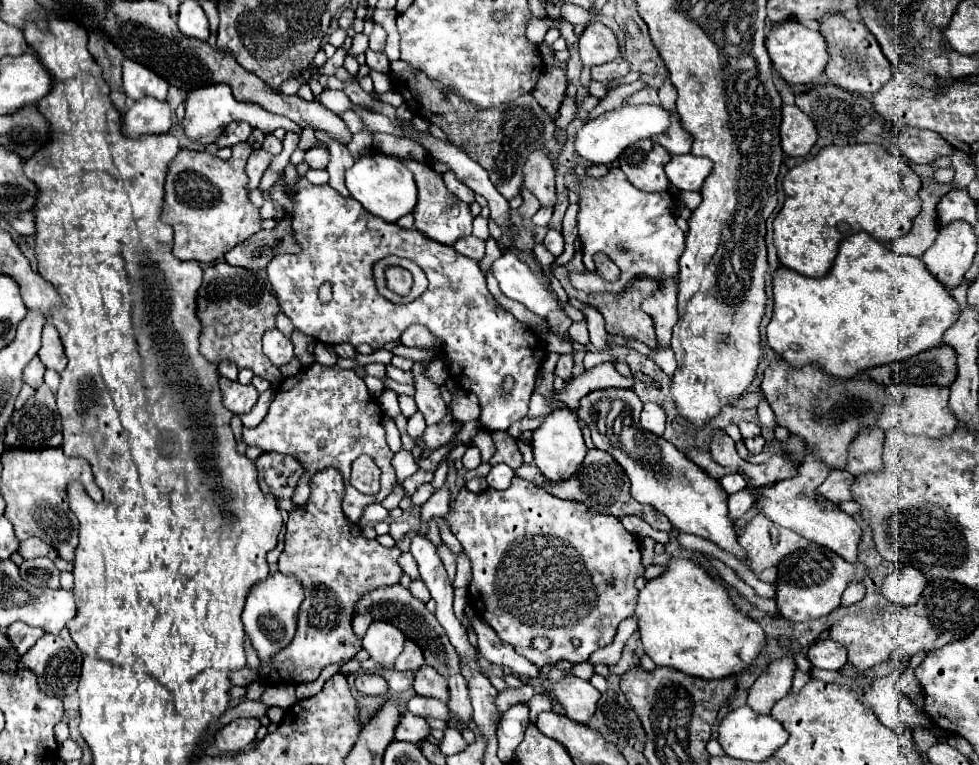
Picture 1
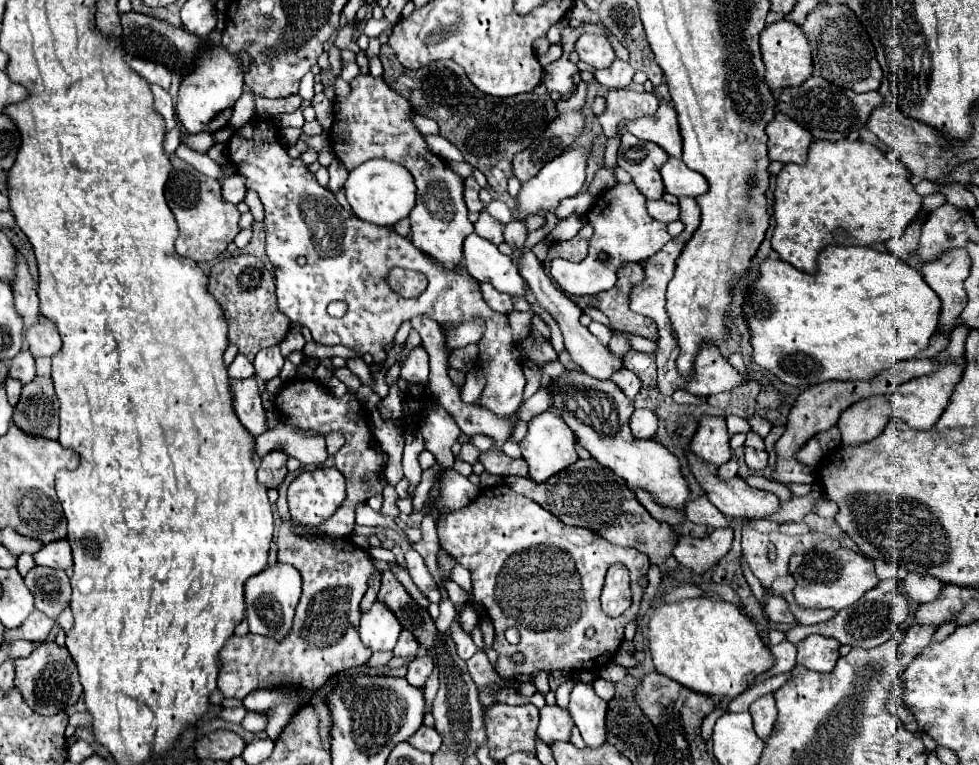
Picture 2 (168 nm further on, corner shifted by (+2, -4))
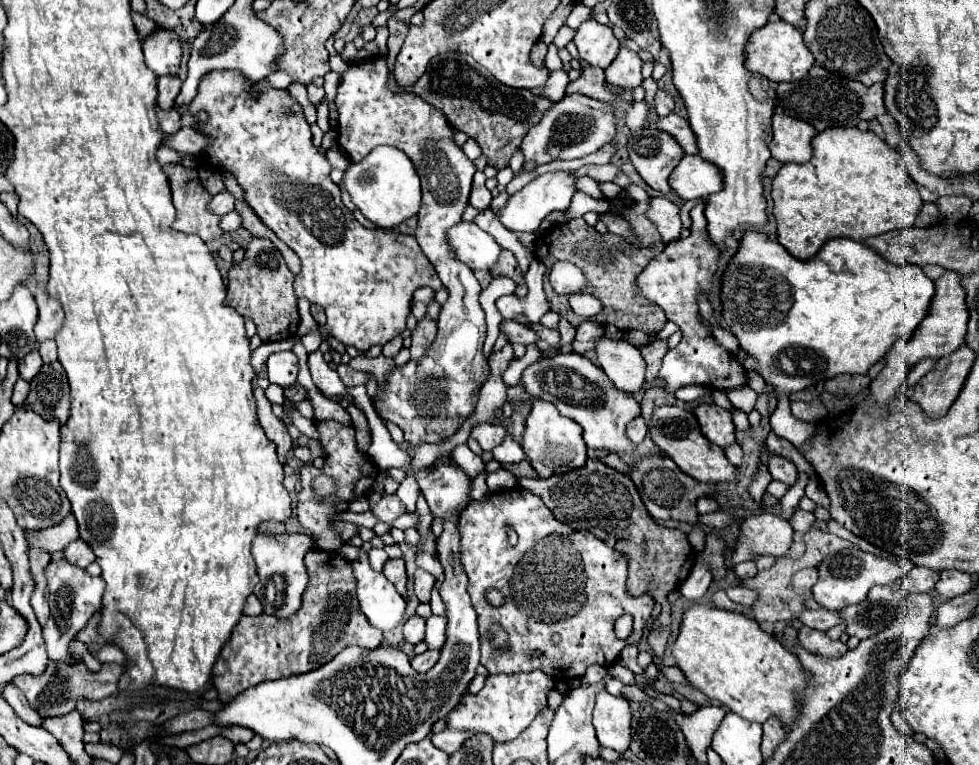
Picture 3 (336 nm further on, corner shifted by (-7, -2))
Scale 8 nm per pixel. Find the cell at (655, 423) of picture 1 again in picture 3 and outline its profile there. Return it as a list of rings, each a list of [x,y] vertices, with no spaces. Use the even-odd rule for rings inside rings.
[[[637,417],[637,419],[633,419],[629,425],[627,425],[627,437],[629,437],[629,441],[631,443],[641,443],[643,439],[645,439],[645,435],[647,435],[647,425],[645,425],[645,419],[643,417]]]

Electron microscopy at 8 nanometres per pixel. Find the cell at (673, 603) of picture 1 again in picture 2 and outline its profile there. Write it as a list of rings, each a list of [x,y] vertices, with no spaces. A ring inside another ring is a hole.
[[[692,597],[680,603],[656,605],[648,621],[648,643],[656,671],[692,691],[702,691],[708,695],[726,695],[732,699],[746,691],[748,683],[756,675],[770,669],[774,661],[770,649],[760,639],[760,633],[752,619],[740,607],[726,601],[712,601],[710,597]]]

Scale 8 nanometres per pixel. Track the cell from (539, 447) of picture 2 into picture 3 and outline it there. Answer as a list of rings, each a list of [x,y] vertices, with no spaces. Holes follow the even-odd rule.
[[[543,399],[531,401],[531,413],[525,421],[521,447],[539,477],[561,475],[561,473],[583,467],[587,461],[587,447],[581,437],[581,427],[573,419],[563,417],[553,403],[543,401]]]

